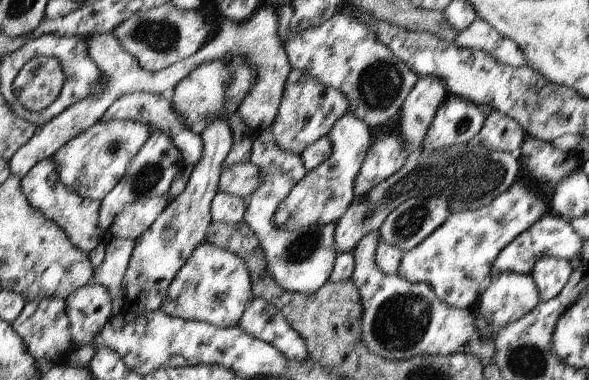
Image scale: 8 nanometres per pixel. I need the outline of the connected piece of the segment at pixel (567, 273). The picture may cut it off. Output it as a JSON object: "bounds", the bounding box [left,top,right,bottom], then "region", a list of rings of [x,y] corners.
{"bounds":[530,257,573,301],"region":[[[545,257],[539,260],[530,276],[537,282],[543,301],[551,301],[566,287],[567,280],[573,275],[570,260],[558,257]]]}

